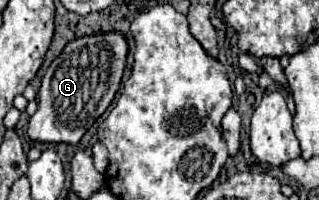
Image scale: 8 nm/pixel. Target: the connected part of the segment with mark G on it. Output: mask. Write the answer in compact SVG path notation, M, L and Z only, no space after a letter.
M98 32L68 42L42 76L38 110L28 122L28 136L40 142L78 144L114 100L126 70L126 58L128 40L122 32Z

